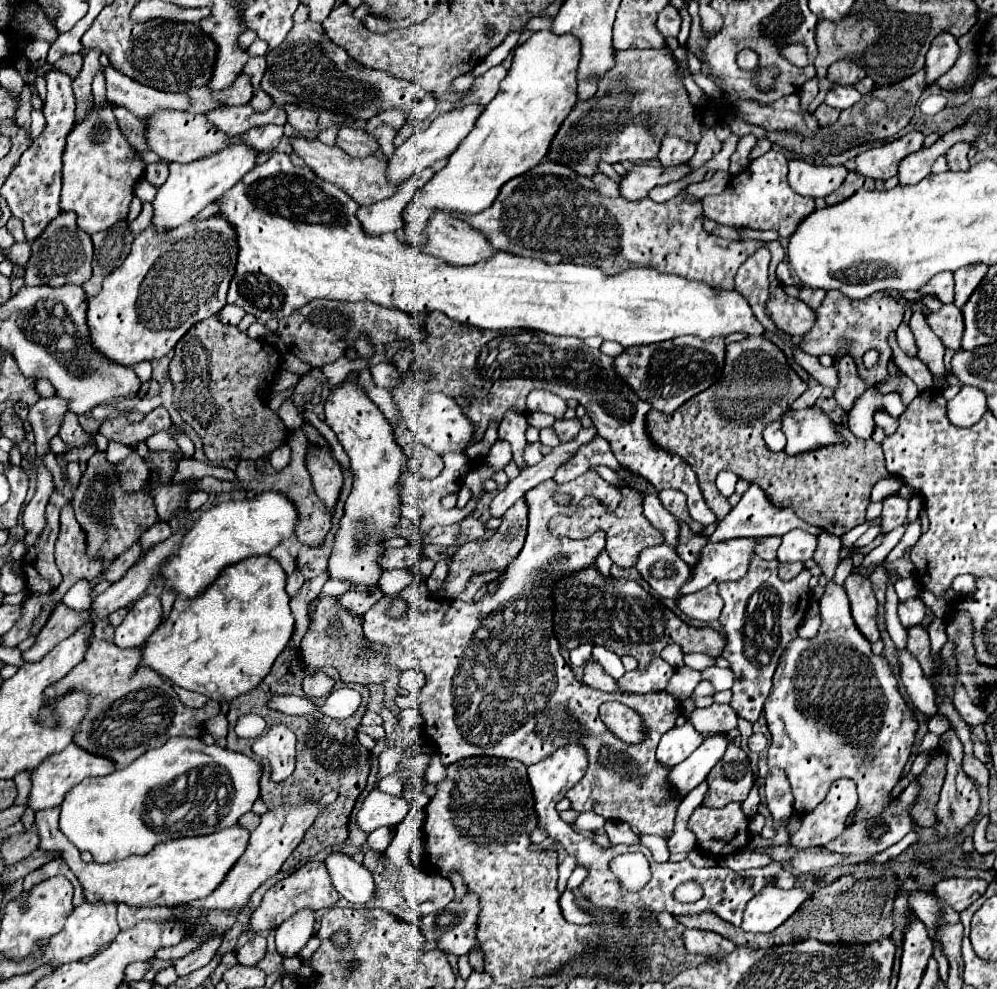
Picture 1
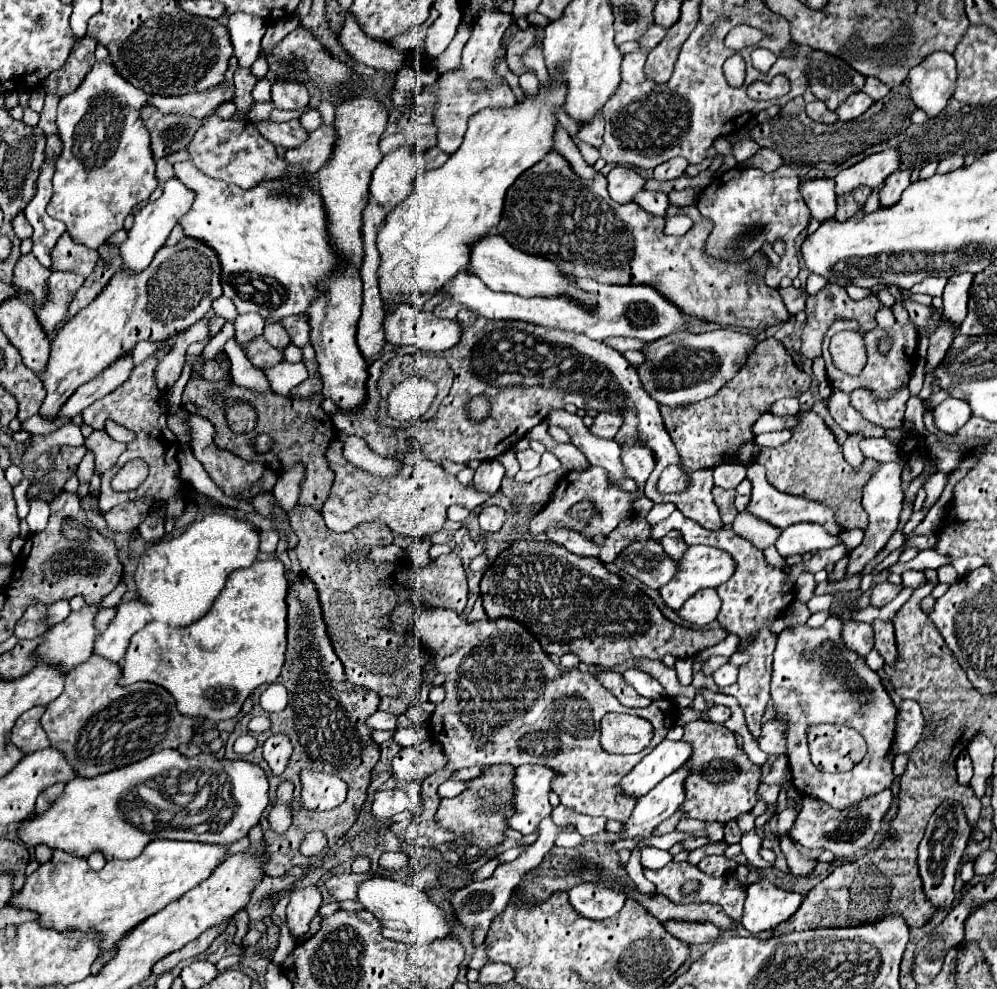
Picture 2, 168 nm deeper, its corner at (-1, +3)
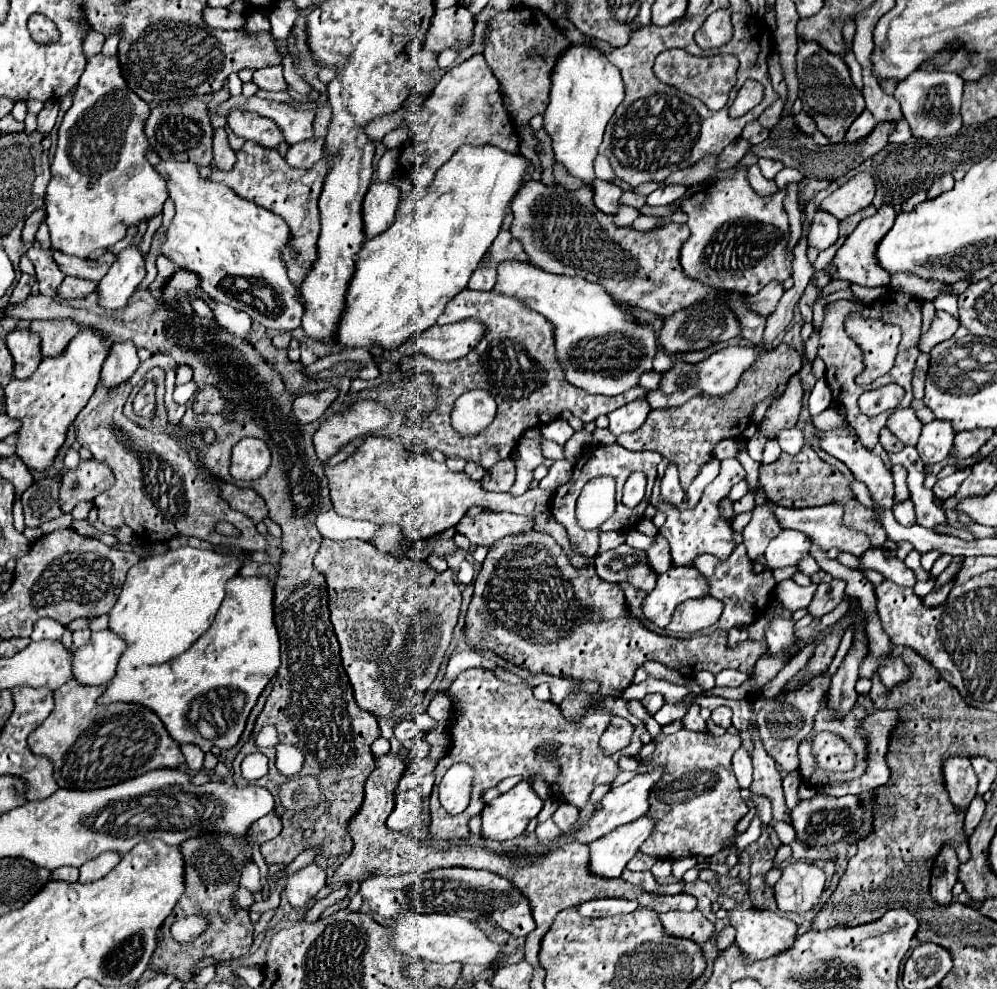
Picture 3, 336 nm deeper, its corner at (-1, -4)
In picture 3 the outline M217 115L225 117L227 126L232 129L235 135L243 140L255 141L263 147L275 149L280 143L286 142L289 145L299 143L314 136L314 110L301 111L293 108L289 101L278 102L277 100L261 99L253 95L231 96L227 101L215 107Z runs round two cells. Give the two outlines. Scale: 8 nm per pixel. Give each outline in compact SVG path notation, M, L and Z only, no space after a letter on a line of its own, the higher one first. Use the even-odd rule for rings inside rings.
M253 95L231 96L227 101L217 105L215 111L221 117L228 117L232 111L247 111L273 119L276 126L284 133L284 142L289 145L299 143L314 136L314 110L301 111L293 108L289 101L278 102L277 100L261 99Z
M232 111L226 117L227 126L243 140L255 141L263 147L275 149L284 142L284 133L273 119L247 111Z

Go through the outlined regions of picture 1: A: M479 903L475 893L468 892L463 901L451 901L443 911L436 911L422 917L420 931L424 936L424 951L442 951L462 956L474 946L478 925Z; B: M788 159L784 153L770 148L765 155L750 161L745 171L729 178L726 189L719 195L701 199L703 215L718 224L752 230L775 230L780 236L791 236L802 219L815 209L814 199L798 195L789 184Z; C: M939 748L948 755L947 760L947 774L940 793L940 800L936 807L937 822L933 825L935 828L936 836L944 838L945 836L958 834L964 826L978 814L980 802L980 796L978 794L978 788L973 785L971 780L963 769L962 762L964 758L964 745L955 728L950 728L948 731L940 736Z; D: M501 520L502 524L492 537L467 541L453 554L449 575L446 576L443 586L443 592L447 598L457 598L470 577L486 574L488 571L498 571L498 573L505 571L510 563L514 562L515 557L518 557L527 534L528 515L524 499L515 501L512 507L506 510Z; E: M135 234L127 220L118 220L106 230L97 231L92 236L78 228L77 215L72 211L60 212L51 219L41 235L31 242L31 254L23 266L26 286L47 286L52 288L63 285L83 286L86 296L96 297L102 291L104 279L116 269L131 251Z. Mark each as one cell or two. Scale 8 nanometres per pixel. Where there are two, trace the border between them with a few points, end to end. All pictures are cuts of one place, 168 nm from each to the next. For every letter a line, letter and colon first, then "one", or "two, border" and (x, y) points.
A: one
B: one
C: one
D: one
E: two, border (91, 236), (92, 258), (90, 268), (92, 273), (83, 285)

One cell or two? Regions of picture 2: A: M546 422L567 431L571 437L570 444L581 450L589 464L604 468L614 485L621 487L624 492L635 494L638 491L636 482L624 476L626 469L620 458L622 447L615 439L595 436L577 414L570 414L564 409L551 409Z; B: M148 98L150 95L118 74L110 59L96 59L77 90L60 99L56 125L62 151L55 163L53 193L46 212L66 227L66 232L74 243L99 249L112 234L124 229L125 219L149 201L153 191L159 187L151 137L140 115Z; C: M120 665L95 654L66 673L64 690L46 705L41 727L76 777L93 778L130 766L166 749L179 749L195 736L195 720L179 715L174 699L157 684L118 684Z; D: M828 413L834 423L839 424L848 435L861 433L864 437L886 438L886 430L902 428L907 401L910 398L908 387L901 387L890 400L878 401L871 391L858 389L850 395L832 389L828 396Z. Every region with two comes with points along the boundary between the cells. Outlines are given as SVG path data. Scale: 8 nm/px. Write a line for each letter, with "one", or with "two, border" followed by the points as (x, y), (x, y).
A: one
B: one
C: one
D: two, border (850, 395), (850, 403), (864, 417), (885, 431)

